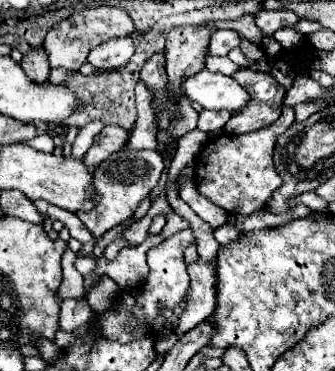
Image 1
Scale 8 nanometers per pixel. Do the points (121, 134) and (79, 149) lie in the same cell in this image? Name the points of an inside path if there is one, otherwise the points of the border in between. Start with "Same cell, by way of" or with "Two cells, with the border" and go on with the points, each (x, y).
Two cells, with the border (82, 159), (94, 143), (94, 138), (98, 136), (105, 125)

